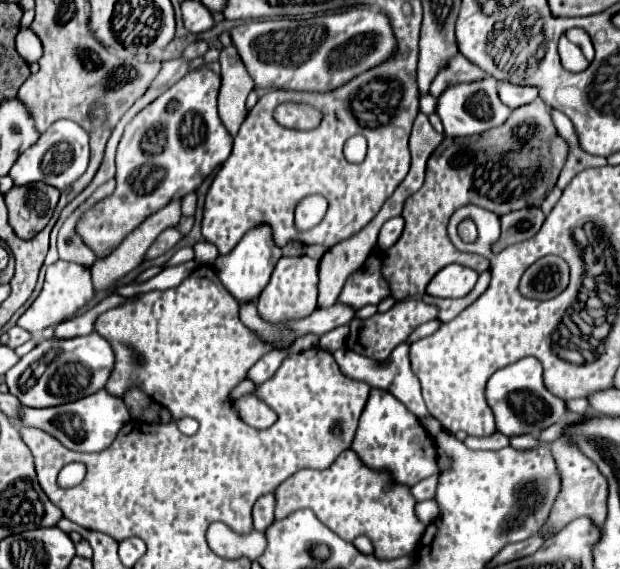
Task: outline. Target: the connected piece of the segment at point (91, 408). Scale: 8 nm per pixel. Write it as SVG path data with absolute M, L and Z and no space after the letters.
M104 389L72 401L72 403L64 403L64 405L56 405L56 407L46 407L46 409L32 409L32 407L20 407L20 419L16 421L16 425L20 429L24 427L36 427L42 429L46 433L50 433L52 437L56 437L64 447L72 449L72 451L82 451L82 453L98 453L102 449L106 449L116 433L120 431L120 427L130 419L130 411L126 407L126 403L118 397L108 395Z

